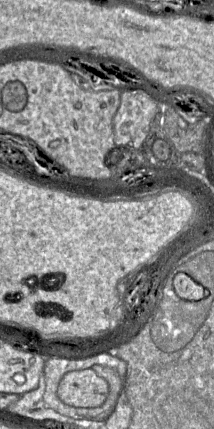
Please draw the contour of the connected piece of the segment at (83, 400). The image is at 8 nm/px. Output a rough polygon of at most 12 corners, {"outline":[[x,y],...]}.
{"outline":[[92,368],[67,372],[57,388],[62,402],[102,406],[108,382]]}

